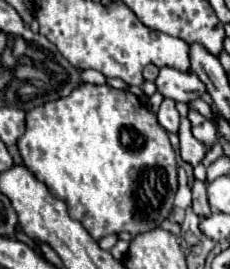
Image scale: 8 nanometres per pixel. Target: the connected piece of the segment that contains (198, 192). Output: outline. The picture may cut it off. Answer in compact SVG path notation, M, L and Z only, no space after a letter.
M194 181L194 185L192 185L192 209L198 217L210 215L210 207L208 207L208 199L206 199L206 183L202 183L202 181Z

